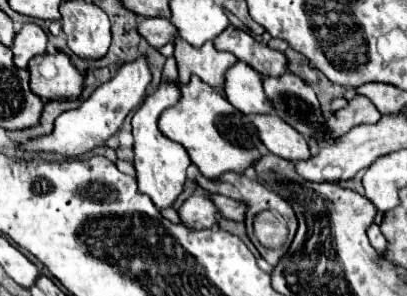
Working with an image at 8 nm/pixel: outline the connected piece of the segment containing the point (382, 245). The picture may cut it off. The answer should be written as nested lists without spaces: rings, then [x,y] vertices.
[[[371,225],[371,227],[367,229],[367,235],[369,235],[371,245],[373,245],[379,253],[383,253],[383,251],[387,249],[387,239],[385,239],[383,233],[379,231],[379,225]]]

